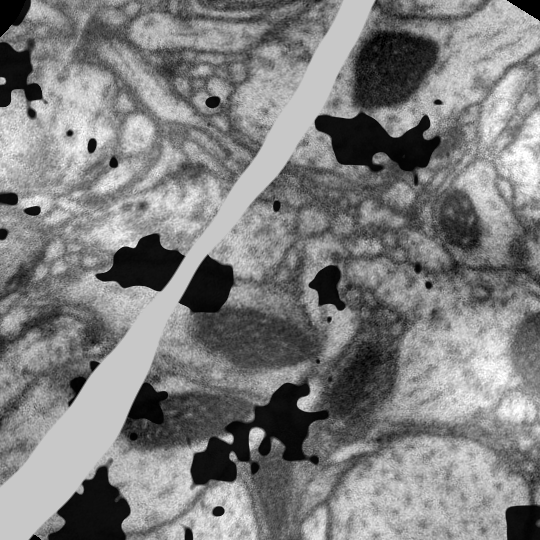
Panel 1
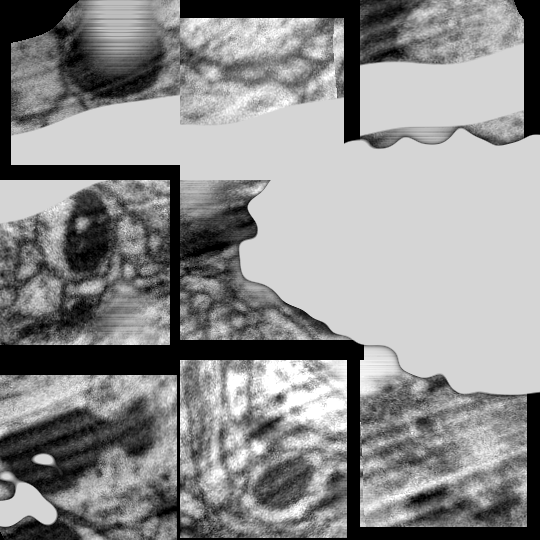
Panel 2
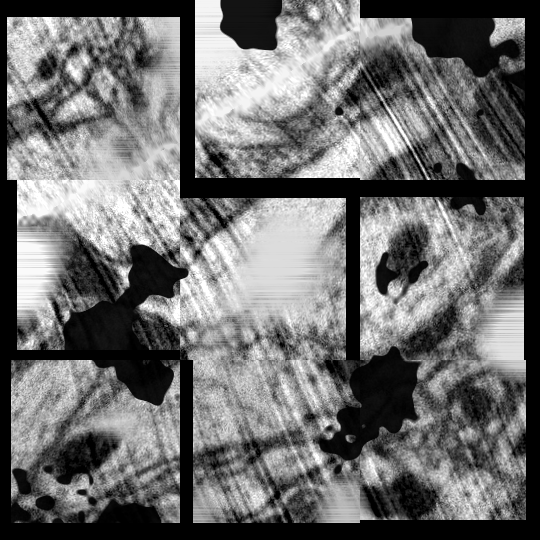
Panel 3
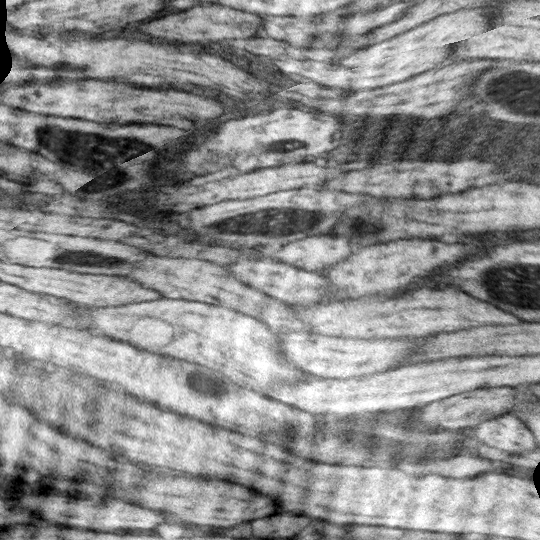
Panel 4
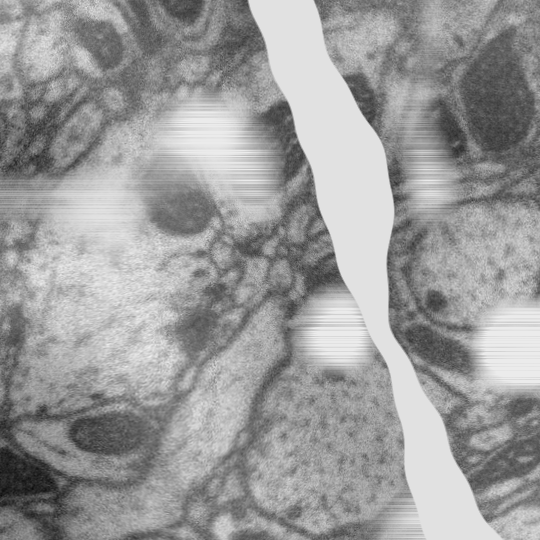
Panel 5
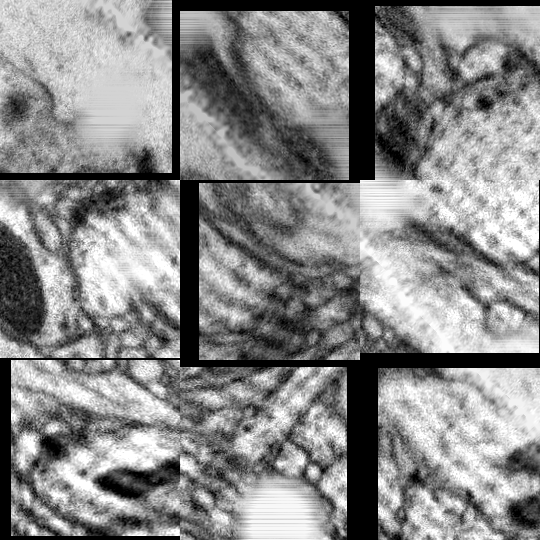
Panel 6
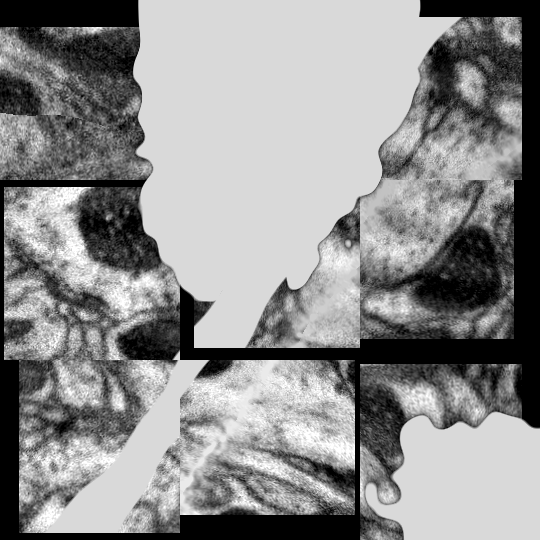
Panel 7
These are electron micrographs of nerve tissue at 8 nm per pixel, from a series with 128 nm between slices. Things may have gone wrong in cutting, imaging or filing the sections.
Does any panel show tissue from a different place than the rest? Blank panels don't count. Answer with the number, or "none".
4

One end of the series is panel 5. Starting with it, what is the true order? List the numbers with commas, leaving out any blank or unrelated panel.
5, 7, 3, 6, 1, 2

